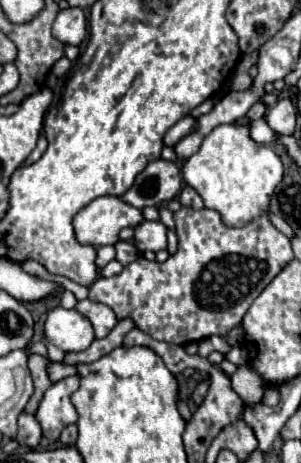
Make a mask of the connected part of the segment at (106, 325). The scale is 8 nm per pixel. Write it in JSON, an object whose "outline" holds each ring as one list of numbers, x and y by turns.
{"outline":[[88,298,86,300,80,300,76,304,76,310,80,314,84,314,86,318,90,318,90,322,94,326,94,332,96,332,96,338,104,338,118,324,114,312,108,306,96,304,96,302,88,300]]}

